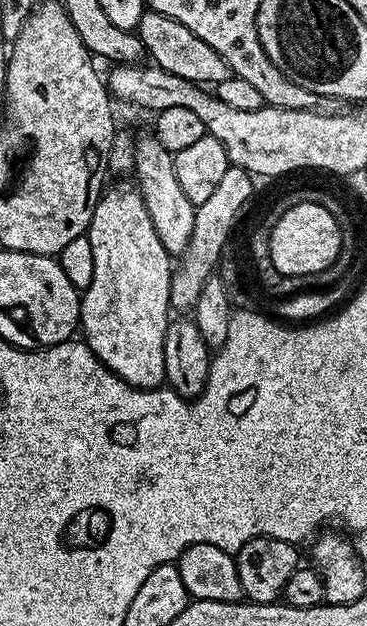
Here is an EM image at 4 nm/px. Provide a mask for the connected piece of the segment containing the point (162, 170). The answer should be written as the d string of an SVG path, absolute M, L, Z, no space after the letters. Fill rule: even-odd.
M154 138L137 139L134 144L134 176L135 172L135 183L146 202L146 214L150 214L150 222L154 222L158 238L162 238L162 246L166 246L169 256L183 257L190 242L190 234L194 234L196 205L190 202L190 198L186 198L178 182L178 174L174 174L173 153L167 152Z

